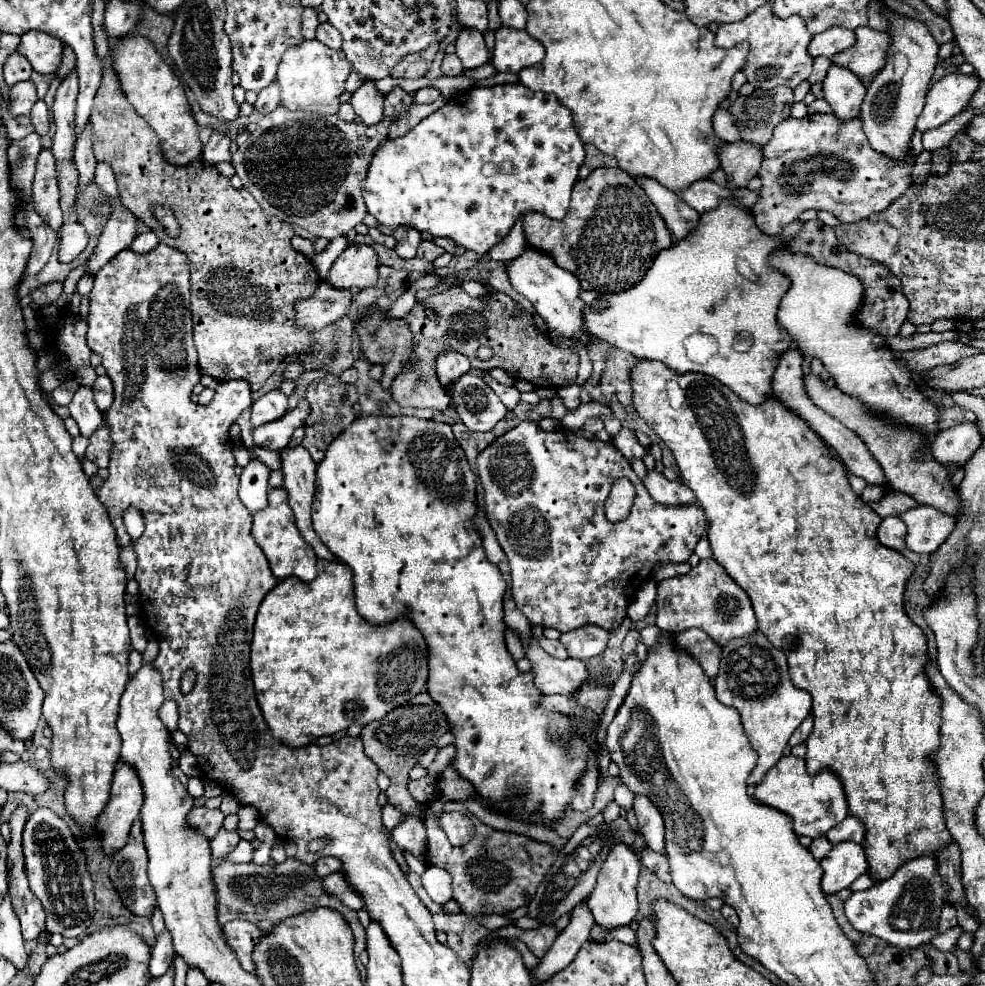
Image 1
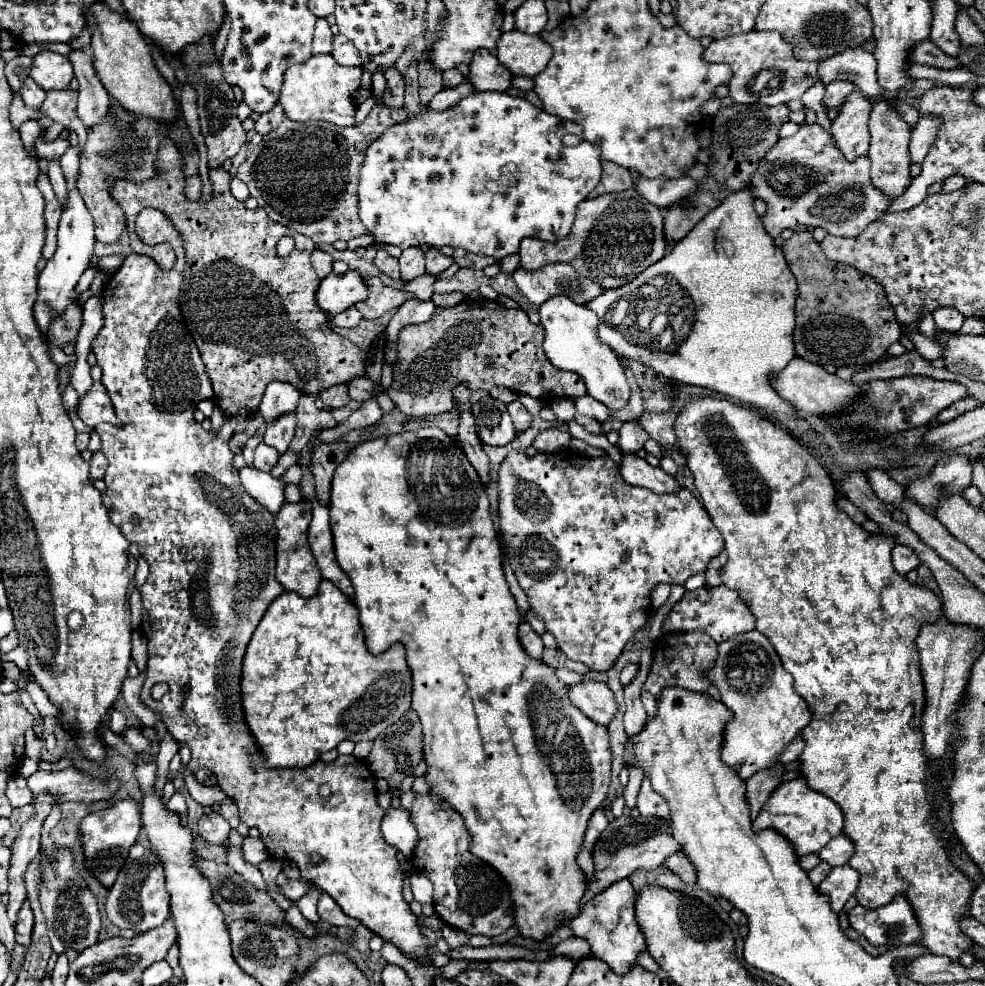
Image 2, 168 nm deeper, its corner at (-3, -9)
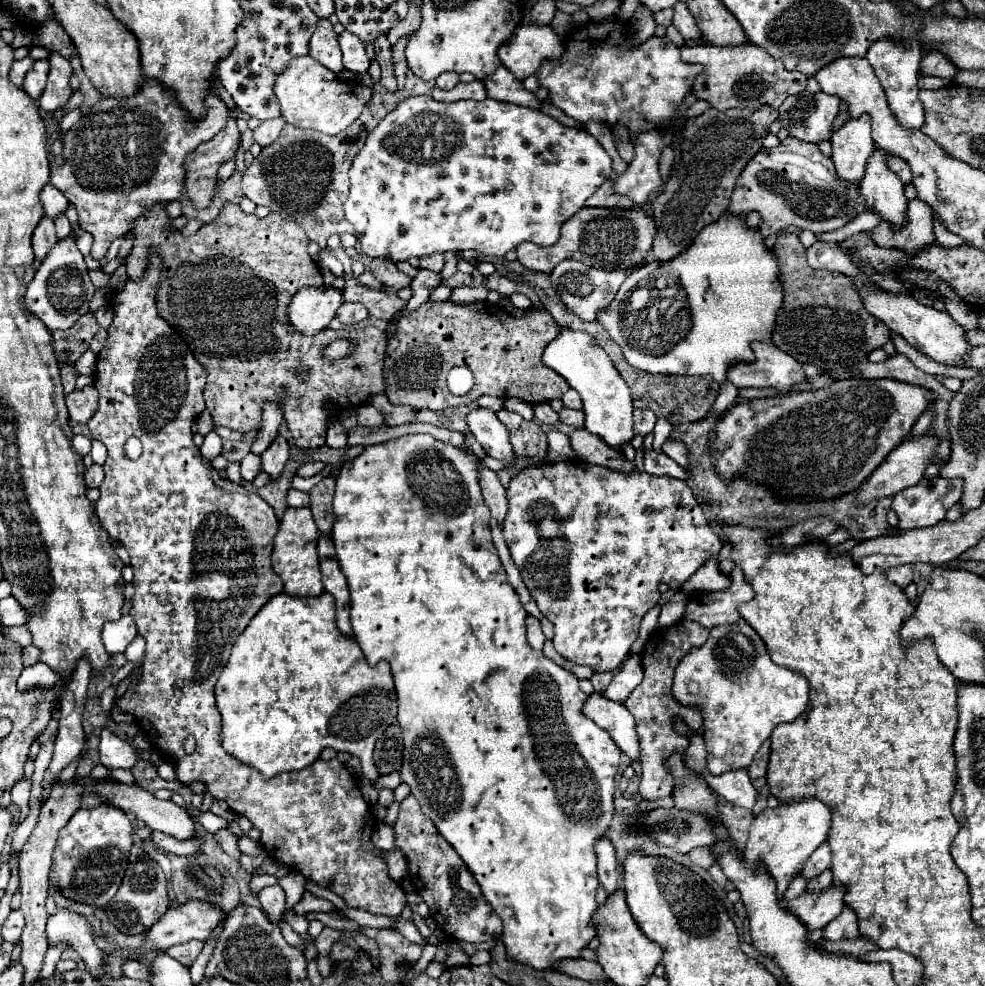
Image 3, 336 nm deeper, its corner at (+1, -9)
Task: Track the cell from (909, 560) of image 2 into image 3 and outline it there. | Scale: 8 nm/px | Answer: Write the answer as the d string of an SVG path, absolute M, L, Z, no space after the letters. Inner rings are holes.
M900 566L900 568L890 568L888 572L886 572L886 576L888 576L888 580L892 582L892 584L896 584L896 586L900 586L902 590L912 582L912 568L910 566Z

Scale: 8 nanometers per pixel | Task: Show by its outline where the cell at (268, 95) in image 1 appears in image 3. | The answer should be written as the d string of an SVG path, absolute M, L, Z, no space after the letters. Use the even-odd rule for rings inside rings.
M282 118L262 122L262 124L254 130L254 140L256 140L262 148L266 148L266 146L274 144L274 142L276 142L276 138L280 136L280 132L282 132L282 128L284 128L284 124L286 124L286 122L284 122Z

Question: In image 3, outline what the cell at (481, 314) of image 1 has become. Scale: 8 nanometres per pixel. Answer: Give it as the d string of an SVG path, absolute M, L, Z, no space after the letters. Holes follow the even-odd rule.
M424 302L410 314L394 316L392 322L396 324L396 332L388 334L388 348L384 358L384 382L386 382L386 396L396 406L412 406L416 410L430 408L430 410L444 410L448 406L470 404L480 396L498 396L498 398L520 398L528 404L548 402L552 398L560 398L564 388L564 378L552 368L542 364L542 352L548 342L560 332L560 326L546 310L532 308L522 318L508 314L500 304L490 302L474 302L474 304L454 304L454 302ZM454 366L466 366L474 374L474 388L464 396L454 396L446 386L446 374Z

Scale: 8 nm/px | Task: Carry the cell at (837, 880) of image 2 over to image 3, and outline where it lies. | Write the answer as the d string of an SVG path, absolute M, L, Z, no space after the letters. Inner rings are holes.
M830 886L828 890L820 894L808 894L790 900L784 904L788 912L792 912L806 928L808 932L816 928L824 928L828 922L832 922L844 908L844 888Z

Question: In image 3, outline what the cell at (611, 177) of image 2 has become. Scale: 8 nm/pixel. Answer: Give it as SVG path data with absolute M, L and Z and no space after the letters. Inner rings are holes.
M612 180L608 184L602 184L598 192L586 200L586 206L588 208L622 208L622 210L634 208L632 200L628 200L626 196L616 196L616 192L612 192Z

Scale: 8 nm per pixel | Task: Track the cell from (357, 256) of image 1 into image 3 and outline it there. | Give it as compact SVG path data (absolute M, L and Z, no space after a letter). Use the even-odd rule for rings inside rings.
M332 286L300 288L294 294L292 302L288 304L288 320L296 332L314 336L320 330L328 328L340 304L342 304L340 290Z

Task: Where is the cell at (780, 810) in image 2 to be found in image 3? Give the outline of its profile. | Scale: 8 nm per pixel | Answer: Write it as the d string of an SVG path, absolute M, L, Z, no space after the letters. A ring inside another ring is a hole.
M802 800L796 804L780 804L774 810L764 810L760 816L754 818L750 828L750 838L744 850L746 864L756 870L762 864L768 874L776 880L776 896L778 900L784 898L784 892L794 876L798 876L804 860L822 844L826 842L830 830L832 814L828 806L820 804L818 800Z

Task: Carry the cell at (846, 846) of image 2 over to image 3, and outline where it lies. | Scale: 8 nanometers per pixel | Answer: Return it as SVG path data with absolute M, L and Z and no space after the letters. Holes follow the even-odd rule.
M826 842L820 844L820 846L810 854L810 858L806 860L806 864L804 864L800 876L804 876L806 880L816 878L818 874L822 874L824 870L830 868L830 858L832 858L832 852L828 850L828 844L826 844Z

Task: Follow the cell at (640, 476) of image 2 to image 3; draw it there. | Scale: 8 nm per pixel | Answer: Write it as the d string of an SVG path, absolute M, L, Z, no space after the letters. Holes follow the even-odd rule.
M574 430L570 432L570 446L574 448L576 456L588 464L598 464L598 466L608 466L612 470L620 470L620 472L632 472L634 470L634 462L624 460L616 460L616 452L612 452L612 448L608 448L608 444L604 444L598 436L592 436L588 430Z

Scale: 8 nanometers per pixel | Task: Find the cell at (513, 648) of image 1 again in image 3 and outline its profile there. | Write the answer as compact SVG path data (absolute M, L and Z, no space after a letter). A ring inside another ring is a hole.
M528 616L526 618L526 628L528 628L528 642L532 644L532 648L540 650L542 644L544 644L544 634L542 634L542 628L540 628L540 620L536 620L534 616Z

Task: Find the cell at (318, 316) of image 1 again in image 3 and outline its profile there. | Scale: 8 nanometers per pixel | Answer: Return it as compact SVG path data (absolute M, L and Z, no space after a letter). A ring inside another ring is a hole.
M344 302L340 308L338 308L338 320L342 324L356 324L360 320L368 318L368 310L360 304L360 302Z

